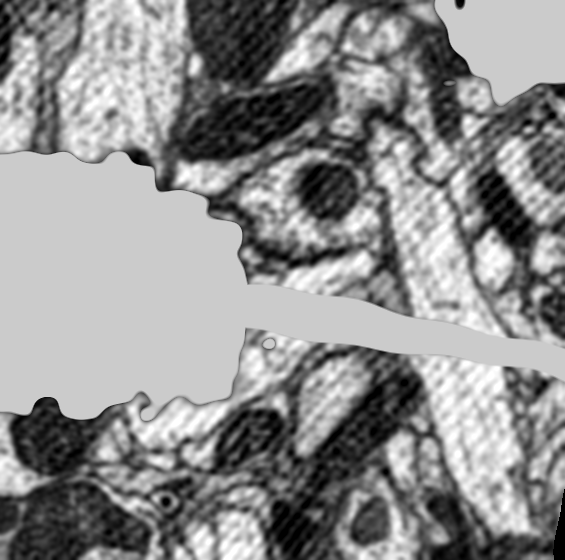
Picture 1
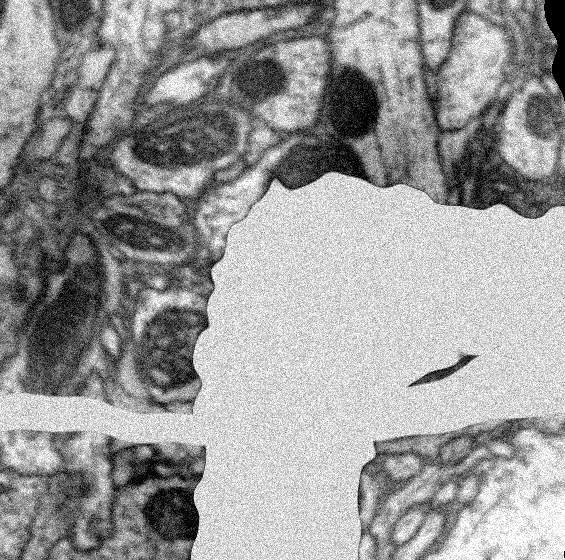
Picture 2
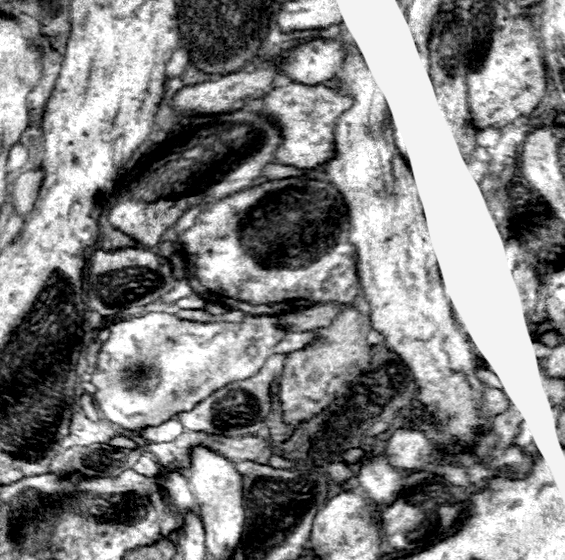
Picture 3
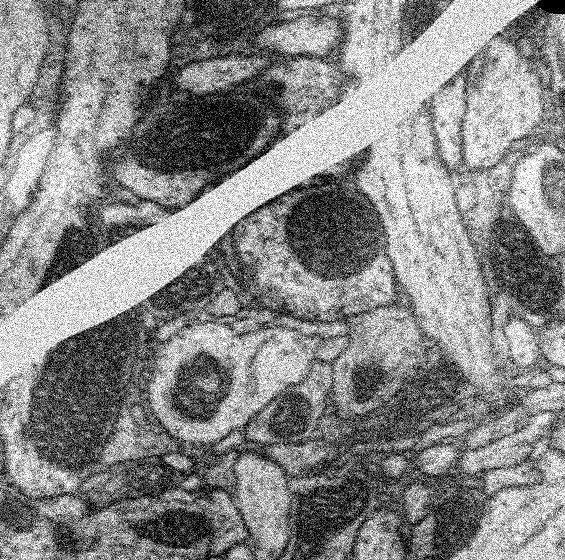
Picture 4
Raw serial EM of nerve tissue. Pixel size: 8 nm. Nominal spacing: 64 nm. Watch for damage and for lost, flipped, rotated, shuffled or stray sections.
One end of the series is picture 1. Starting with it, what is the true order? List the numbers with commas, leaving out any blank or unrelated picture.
1, 3, 4, 2

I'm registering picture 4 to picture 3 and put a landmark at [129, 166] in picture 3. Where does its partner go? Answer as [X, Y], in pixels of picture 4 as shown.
[145, 134]

